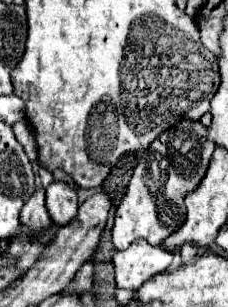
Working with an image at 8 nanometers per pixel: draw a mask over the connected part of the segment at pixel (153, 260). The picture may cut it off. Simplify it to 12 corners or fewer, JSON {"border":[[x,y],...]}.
{"border":[[144,240],[114,252],[118,288],[168,270],[172,252]]}

